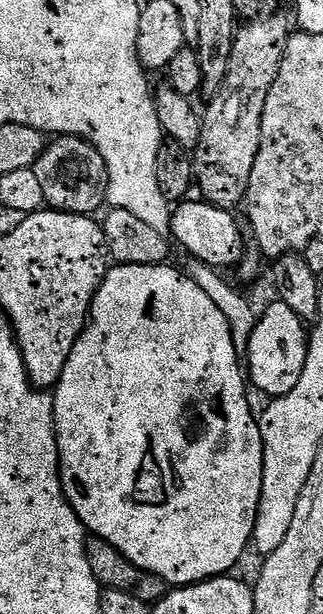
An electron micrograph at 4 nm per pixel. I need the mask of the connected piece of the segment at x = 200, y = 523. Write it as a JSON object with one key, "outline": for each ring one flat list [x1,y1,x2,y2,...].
{"outline":[[119,263,107,270,104,281,99,285,98,291,90,303,86,328,83,329,82,336,78,338,76,345,72,345,68,365,64,365,64,373,60,373,60,381,57,387,53,388,52,394,54,396,54,432,58,438,58,476,62,478,62,488,66,494,66,500,72,505,76,517,80,517,80,521,86,526,86,530,91,536,108,541,108,545,112,545,120,553,124,553,124,557,128,557,128,561,132,561,132,565,136,565,148,573,156,573,167,585,176,588,186,587,189,583,203,583,205,579,216,579,219,575,233,572,233,567,241,561,246,547,248,551,254,537,256,513,260,505,260,489,264,481,264,445,260,437,256,411,254,415,253,409,250,408,250,399,246,396,248,379,244,374,243,364,240,362,240,352,232,341,232,329,228,325,228,317,224,317,224,313,220,313,220,309,216,309,212,297,208,297,208,293,204,293,204,289,200,289,200,285,196,285,196,281,190,278,185,270,177,271,176,268,170,266,160,263,156,265,124,265]]}

